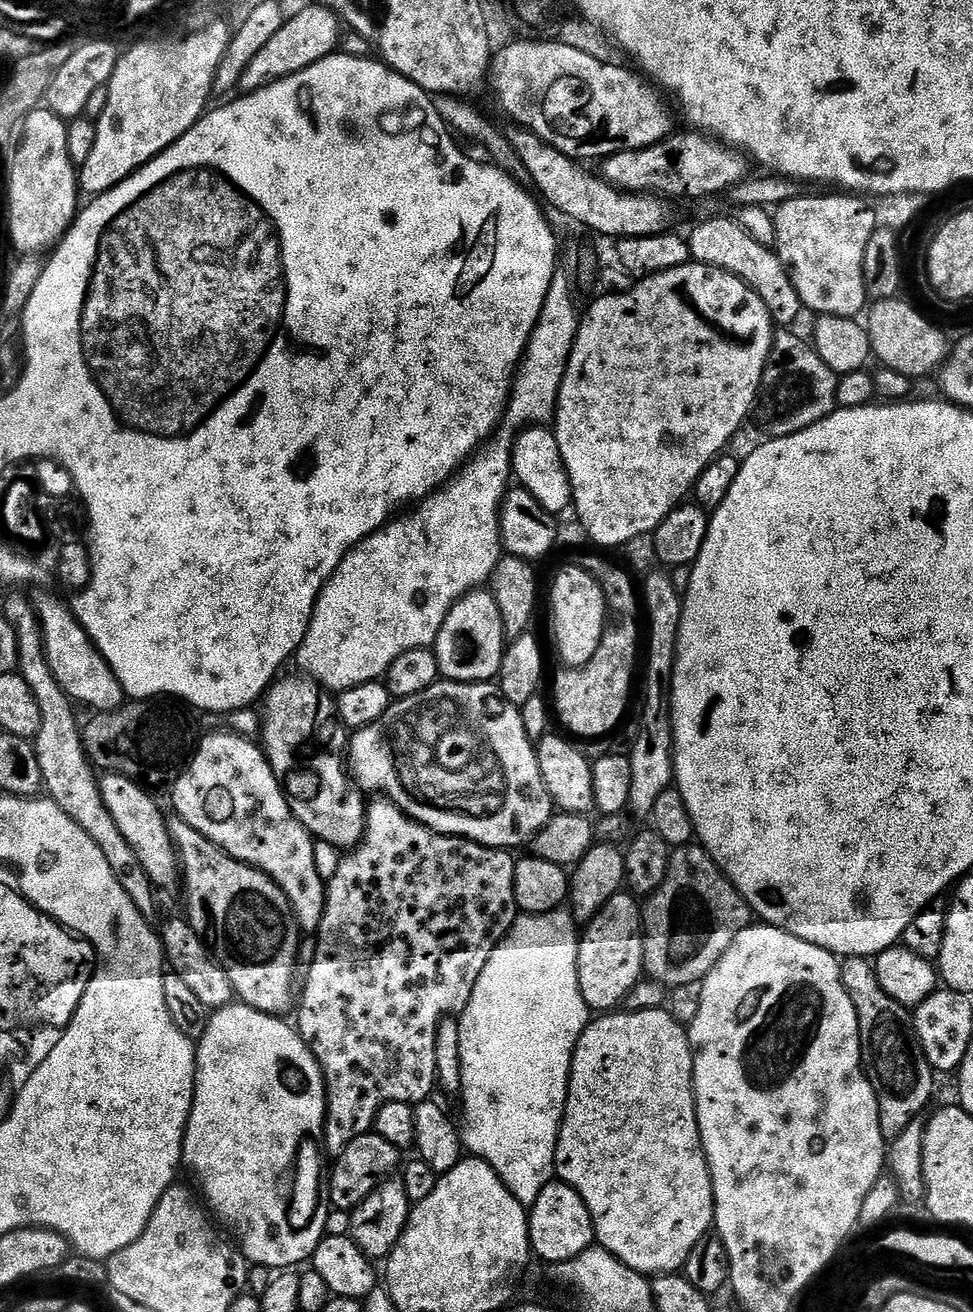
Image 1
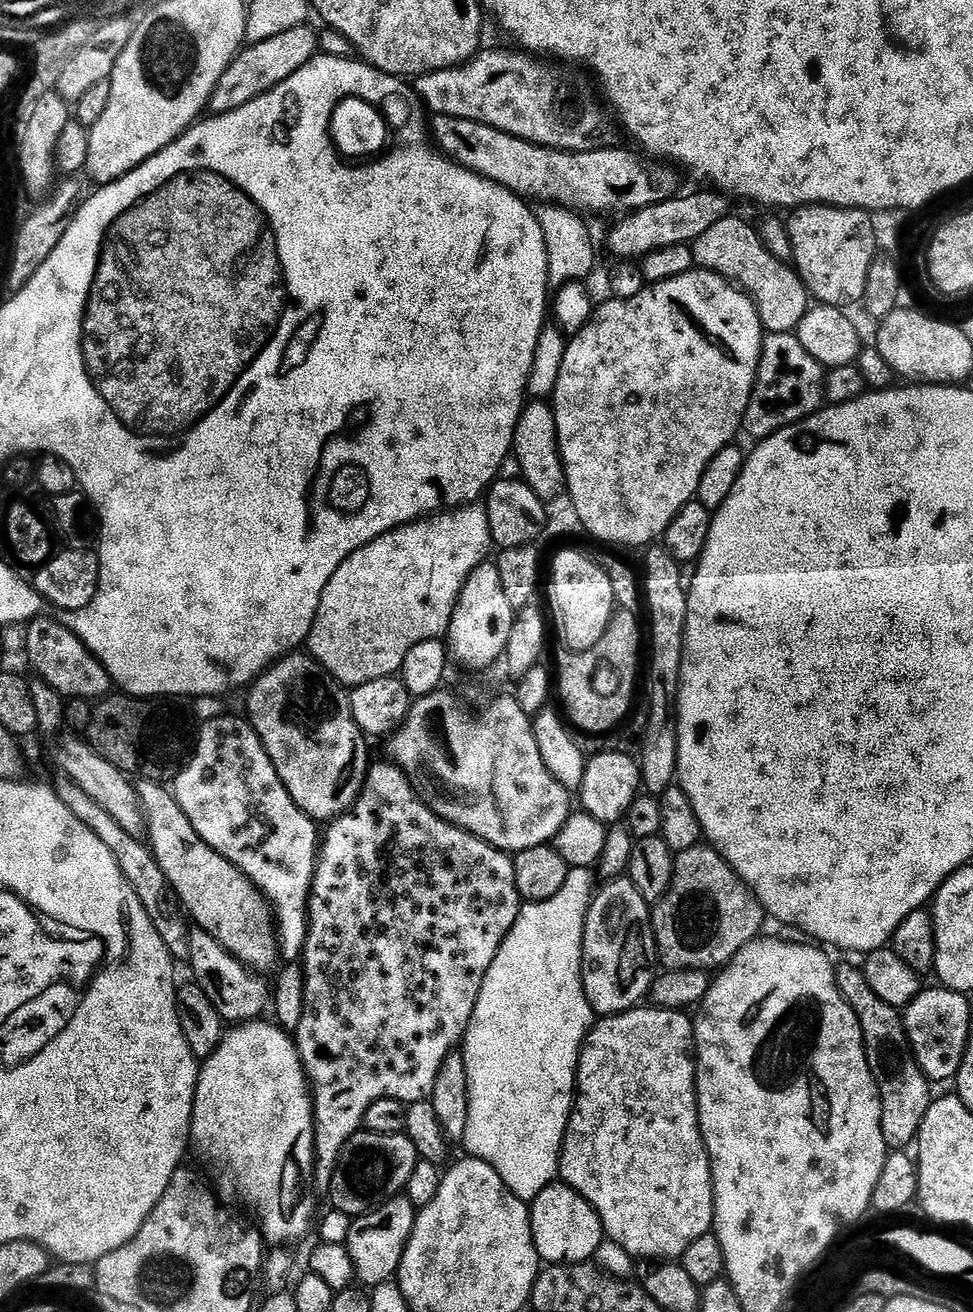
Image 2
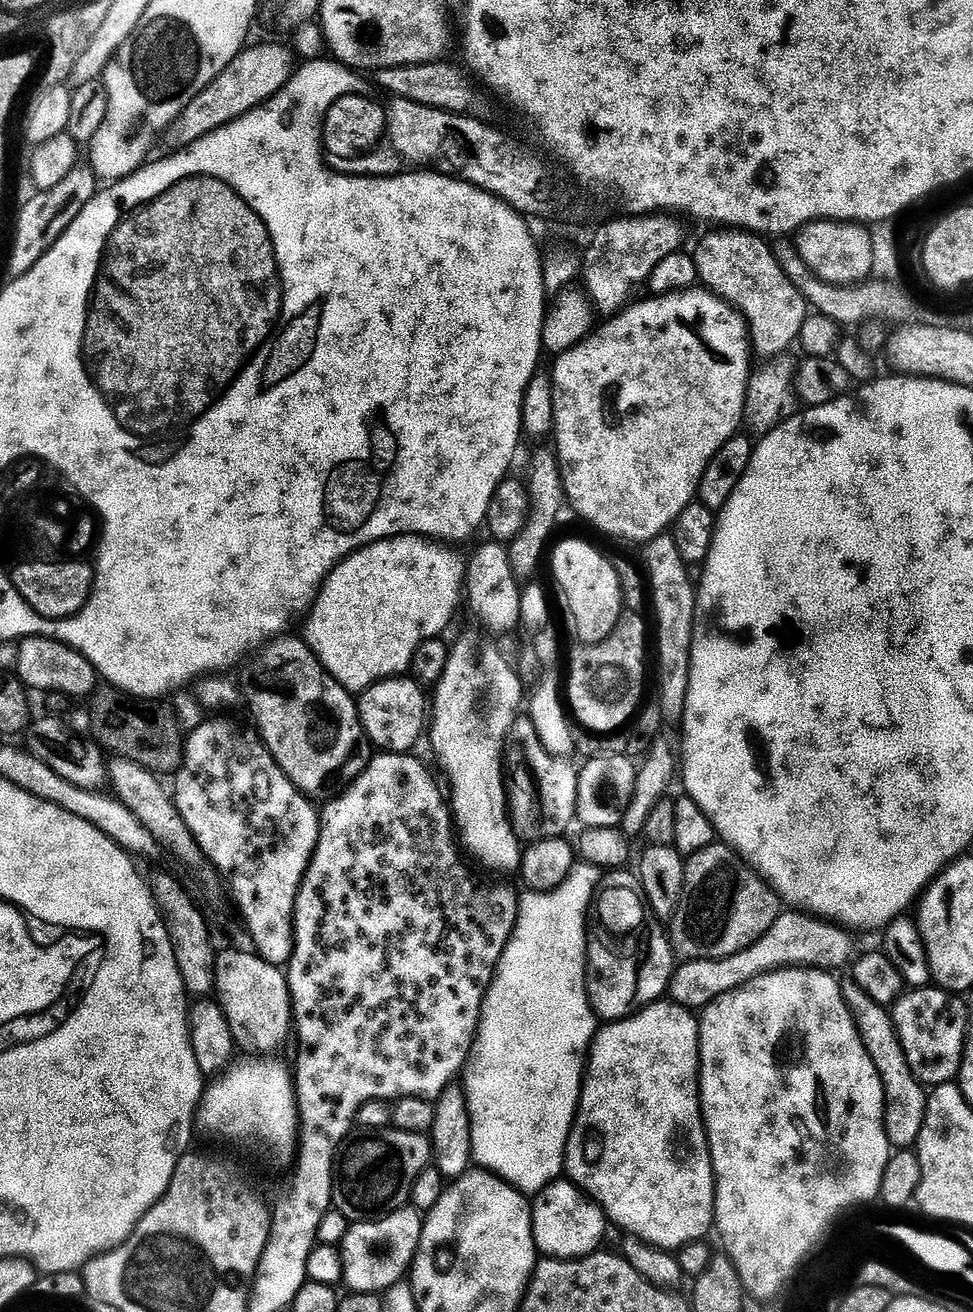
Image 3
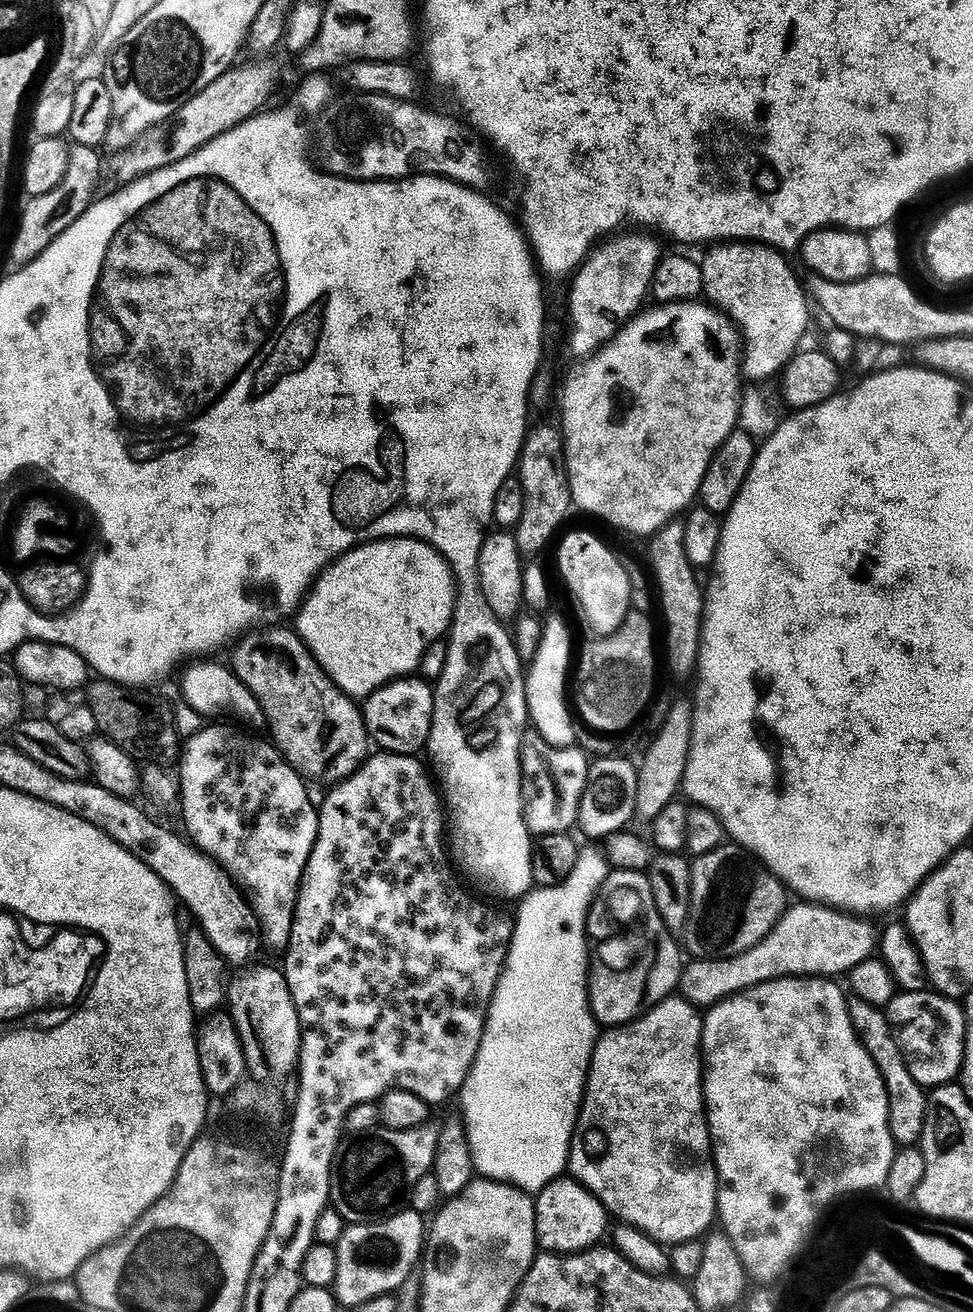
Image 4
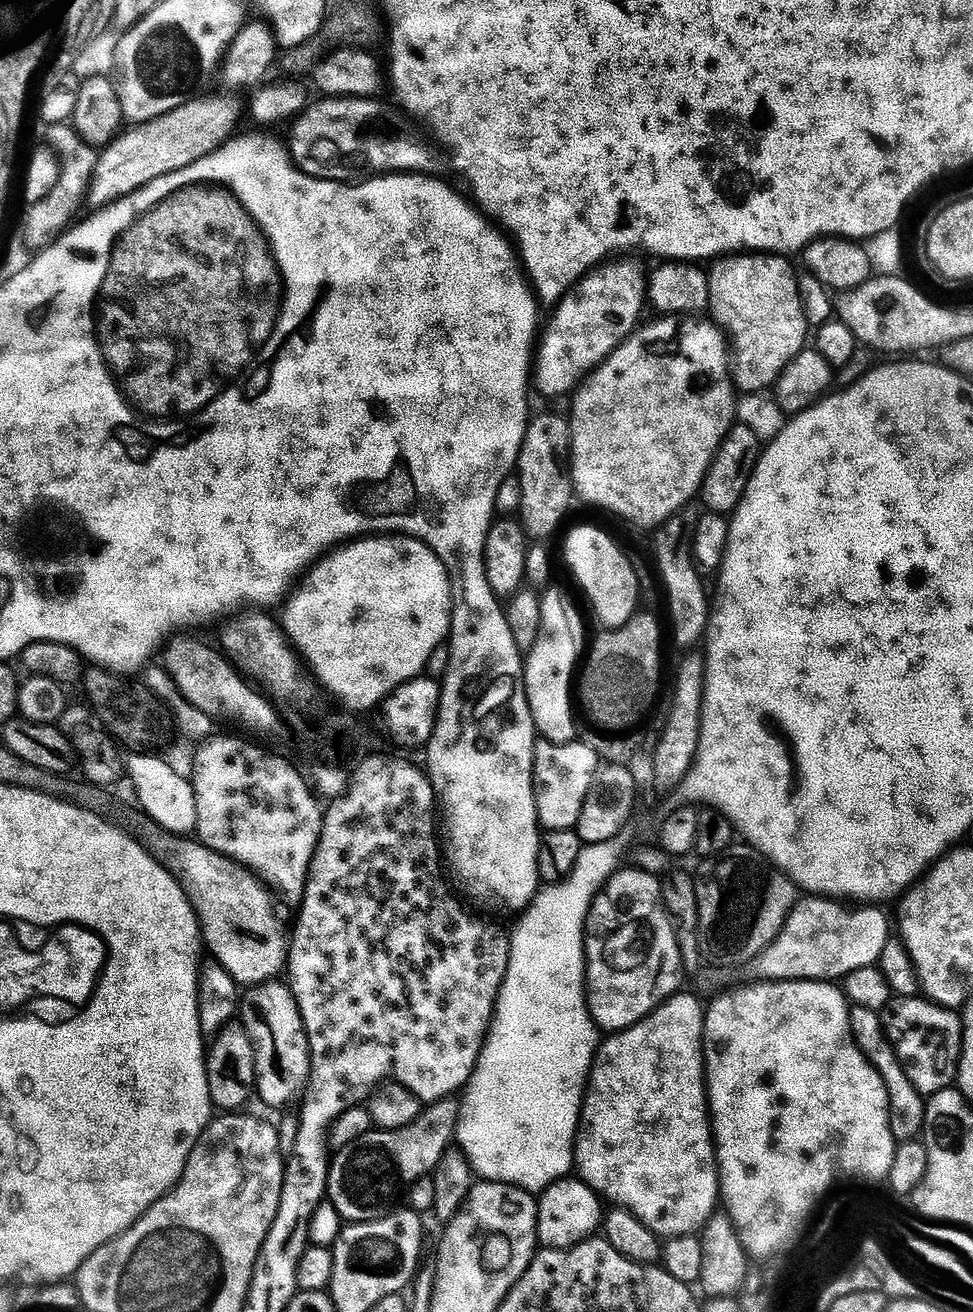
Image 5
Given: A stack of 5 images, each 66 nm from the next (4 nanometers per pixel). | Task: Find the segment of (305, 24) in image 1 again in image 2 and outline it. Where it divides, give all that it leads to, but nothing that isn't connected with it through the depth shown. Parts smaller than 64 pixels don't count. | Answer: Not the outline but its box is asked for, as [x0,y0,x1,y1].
[211,26,317,114]

